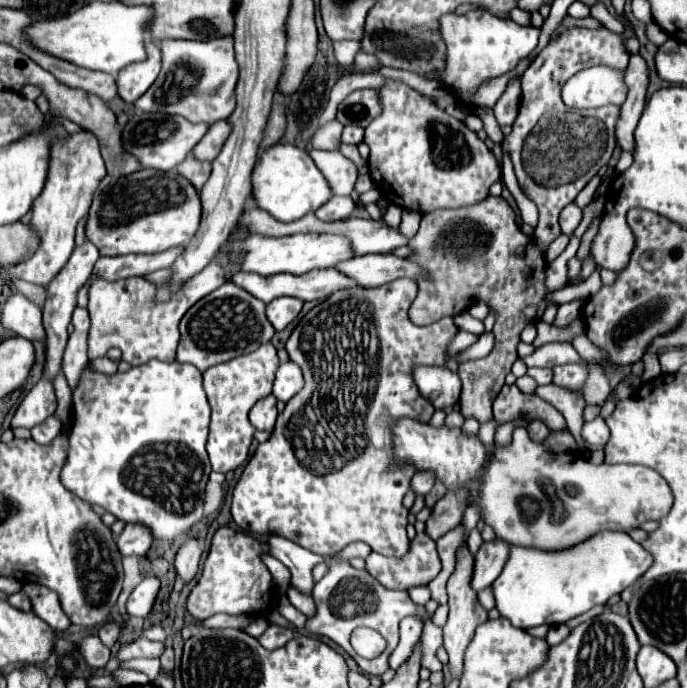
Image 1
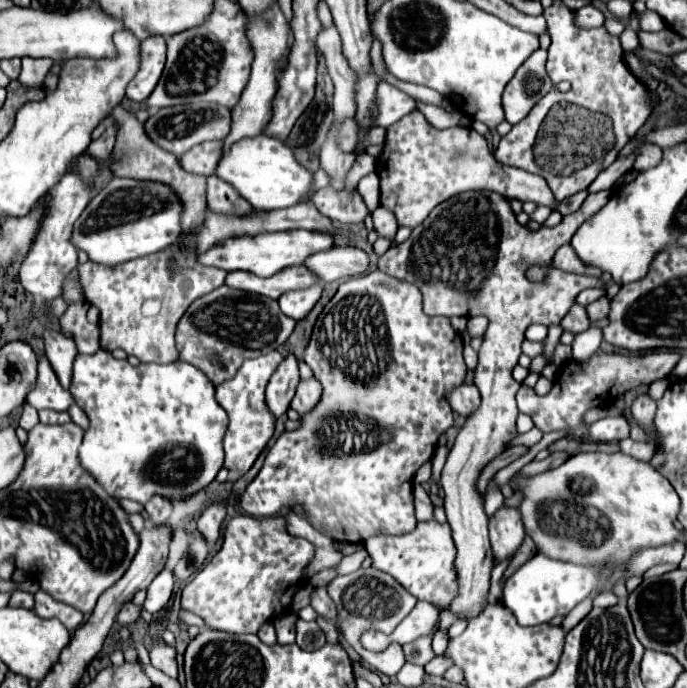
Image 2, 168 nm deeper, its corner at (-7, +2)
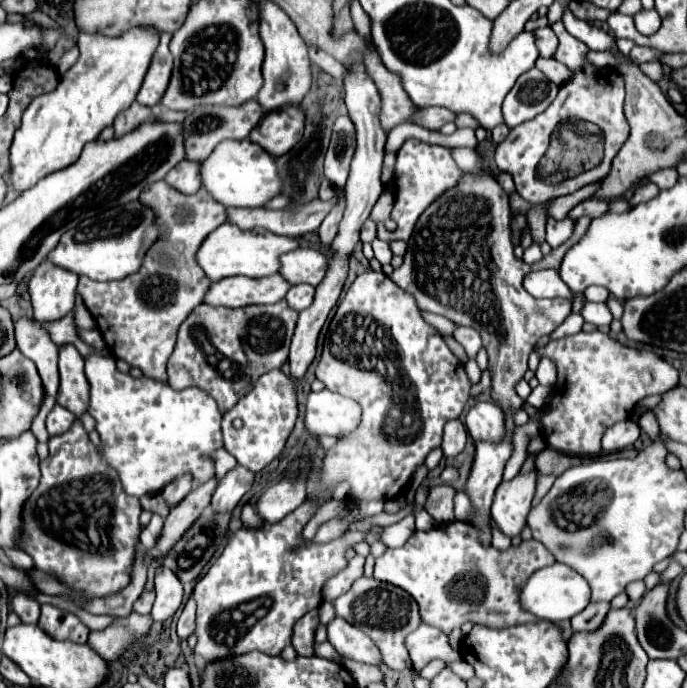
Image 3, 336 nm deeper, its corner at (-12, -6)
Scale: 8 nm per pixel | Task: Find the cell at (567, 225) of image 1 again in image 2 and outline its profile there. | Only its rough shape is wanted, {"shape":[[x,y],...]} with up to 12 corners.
{"shape":[[417,109],[387,127],[381,205],[421,225],[435,205],[487,189],[555,205],[543,177],[501,165],[475,129]]}

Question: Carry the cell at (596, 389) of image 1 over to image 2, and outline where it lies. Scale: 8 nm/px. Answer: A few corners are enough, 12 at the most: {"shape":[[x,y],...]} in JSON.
{"shape":[[603,417],[589,427],[595,443],[629,437],[625,417]]}

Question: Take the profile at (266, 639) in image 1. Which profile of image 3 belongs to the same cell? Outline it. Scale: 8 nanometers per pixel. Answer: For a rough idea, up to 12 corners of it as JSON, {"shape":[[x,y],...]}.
{"shape":[[318,609],[296,623],[292,645],[302,657],[314,655]]}

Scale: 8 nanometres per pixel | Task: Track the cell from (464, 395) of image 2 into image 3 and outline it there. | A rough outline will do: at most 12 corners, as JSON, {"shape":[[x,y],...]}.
{"shape":[[476,403],[466,415],[474,441],[500,443],[504,411],[496,403]]}

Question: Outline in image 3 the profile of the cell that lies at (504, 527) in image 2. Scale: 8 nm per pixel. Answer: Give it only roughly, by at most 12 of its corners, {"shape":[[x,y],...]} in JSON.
{"shape":[[538,471],[498,485],[492,517],[508,537],[520,535]]}

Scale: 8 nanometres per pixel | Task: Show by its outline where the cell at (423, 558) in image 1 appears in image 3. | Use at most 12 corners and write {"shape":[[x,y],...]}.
{"shape":[[474,525],[414,531],[374,579],[450,635],[540,621],[520,591],[554,555]]}

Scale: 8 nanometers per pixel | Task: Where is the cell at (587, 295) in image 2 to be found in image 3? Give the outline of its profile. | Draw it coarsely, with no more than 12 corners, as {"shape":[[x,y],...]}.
{"shape":[[588,287],[584,297],[594,303],[606,301],[606,287]]}

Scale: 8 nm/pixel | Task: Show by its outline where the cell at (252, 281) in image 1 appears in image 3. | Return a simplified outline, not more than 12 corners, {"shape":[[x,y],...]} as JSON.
{"shape":[[276,273],[264,279],[224,277],[204,295],[208,305],[238,309],[286,297]]}

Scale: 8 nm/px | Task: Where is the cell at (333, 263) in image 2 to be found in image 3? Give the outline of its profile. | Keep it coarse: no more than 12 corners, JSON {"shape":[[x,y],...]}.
{"shape":[[298,247],[280,257],[278,273],[290,283],[318,285],[326,255]]}

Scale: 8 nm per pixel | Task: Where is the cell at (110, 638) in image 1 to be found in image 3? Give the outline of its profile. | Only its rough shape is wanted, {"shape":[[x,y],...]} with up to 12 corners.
{"shape":[[154,589],[144,593],[134,603],[134,611],[150,613]]}

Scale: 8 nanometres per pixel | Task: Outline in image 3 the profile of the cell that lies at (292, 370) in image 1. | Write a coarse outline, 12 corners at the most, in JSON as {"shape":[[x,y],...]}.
{"shape":[[334,391],[308,395],[312,435],[358,427],[360,405]]}

